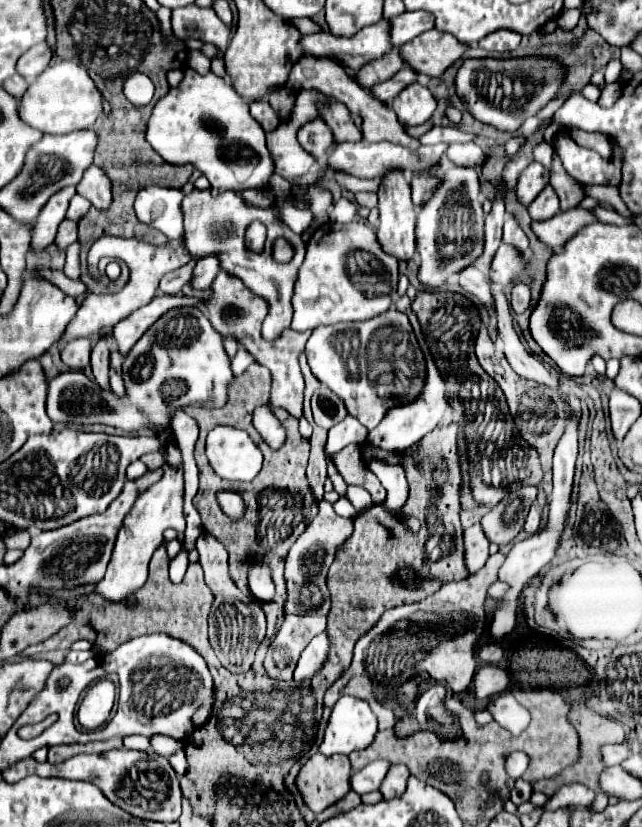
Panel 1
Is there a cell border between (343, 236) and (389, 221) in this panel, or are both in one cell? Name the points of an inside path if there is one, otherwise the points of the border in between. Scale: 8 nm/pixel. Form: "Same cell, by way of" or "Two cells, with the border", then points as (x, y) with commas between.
Two cells, with the border (376, 231), (377, 240), (380, 242), (381, 248), (384, 249), (386, 253), (389, 253), (390, 255), (397, 257), (397, 260), (399, 261)

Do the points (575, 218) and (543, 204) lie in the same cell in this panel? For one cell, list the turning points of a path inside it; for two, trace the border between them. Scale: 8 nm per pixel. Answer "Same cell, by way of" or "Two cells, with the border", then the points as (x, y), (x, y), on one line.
Two cells, with the border (531, 222), (547, 221), (548, 219), (552, 219), (552, 217), (559, 215), (561, 212)

